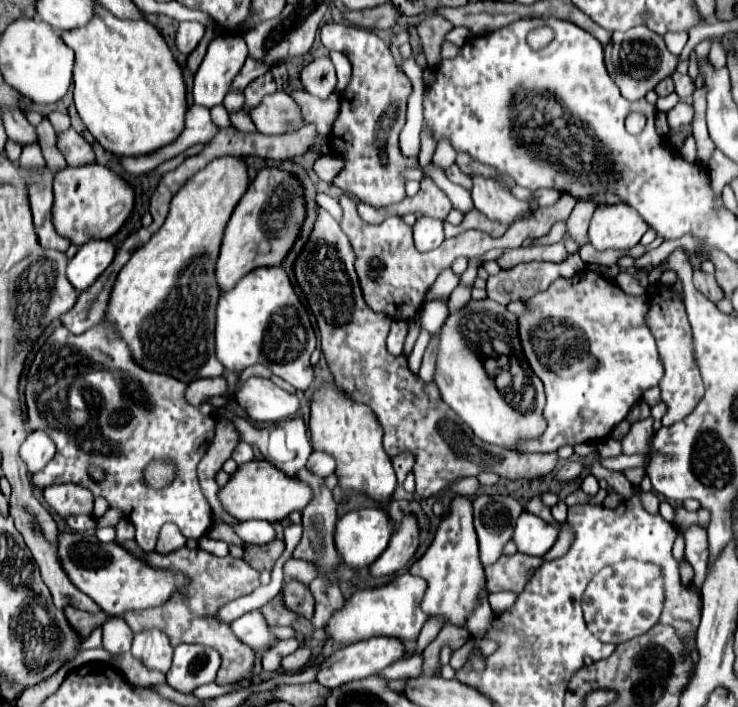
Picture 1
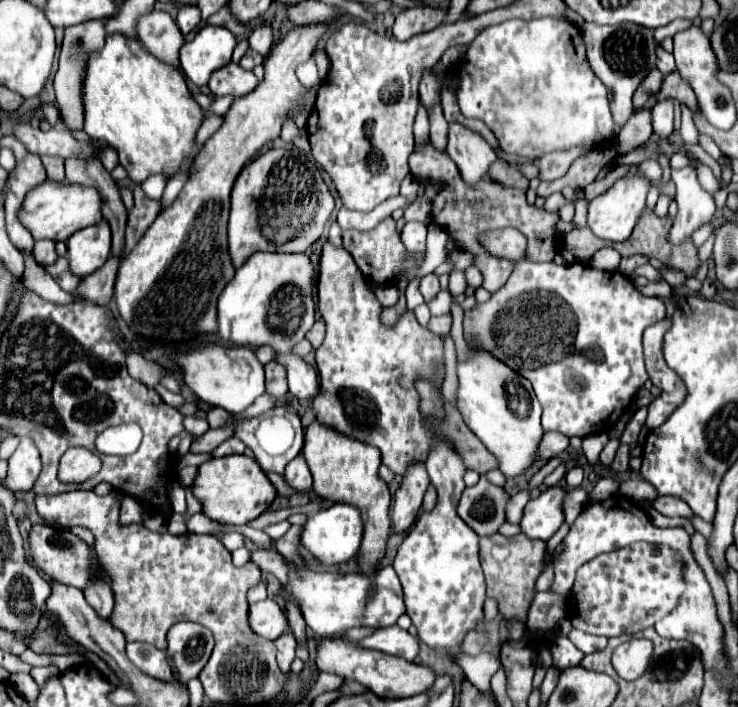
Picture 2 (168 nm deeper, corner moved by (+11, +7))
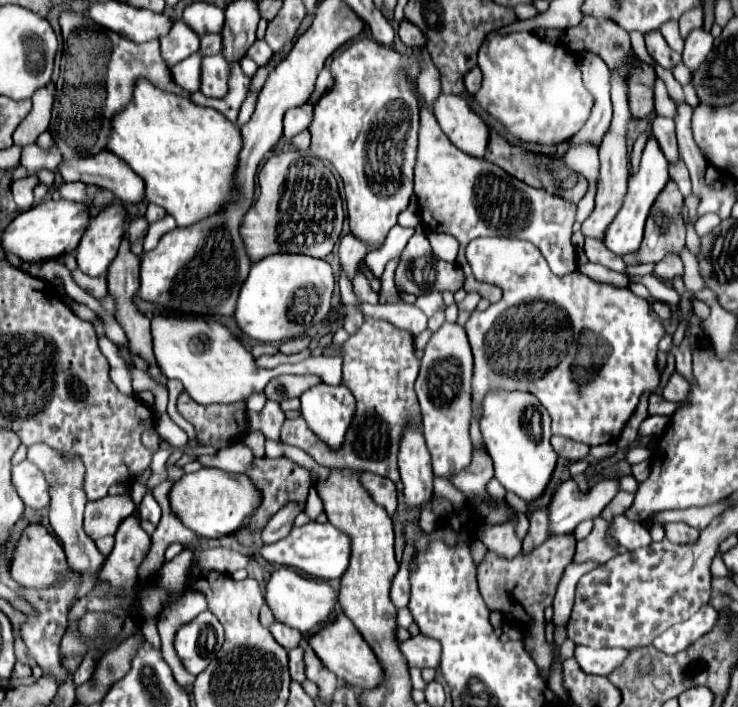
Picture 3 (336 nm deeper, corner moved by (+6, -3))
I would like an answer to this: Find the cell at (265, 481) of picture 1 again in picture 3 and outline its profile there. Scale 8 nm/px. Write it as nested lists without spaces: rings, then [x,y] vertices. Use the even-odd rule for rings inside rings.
[[[201,468],[193,474],[183,474],[169,490],[171,512],[197,536],[221,538],[245,526],[259,506],[261,494],[245,474],[231,474],[219,468]]]

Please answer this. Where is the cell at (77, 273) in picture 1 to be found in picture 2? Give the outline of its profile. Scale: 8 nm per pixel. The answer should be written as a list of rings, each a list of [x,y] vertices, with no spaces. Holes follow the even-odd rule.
[[[102,220],[96,226],[82,228],[68,238],[66,244],[70,272],[74,272],[78,278],[84,278],[98,270],[110,256],[110,226],[106,220]]]

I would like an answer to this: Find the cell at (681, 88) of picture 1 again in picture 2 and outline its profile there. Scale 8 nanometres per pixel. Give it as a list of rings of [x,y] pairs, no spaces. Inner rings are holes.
[[[658,48],[658,62],[656,62],[656,68],[658,68],[664,76],[666,76],[666,74],[672,74],[672,72],[676,70],[676,66],[674,66],[674,56],[668,54],[666,50]]]

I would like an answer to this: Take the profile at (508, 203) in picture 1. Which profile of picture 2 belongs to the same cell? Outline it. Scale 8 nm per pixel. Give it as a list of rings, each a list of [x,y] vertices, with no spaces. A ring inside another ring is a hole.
[[[452,124],[448,132],[448,156],[460,170],[462,180],[468,186],[476,186],[482,182],[498,158],[496,152],[486,144],[486,140],[460,124]]]

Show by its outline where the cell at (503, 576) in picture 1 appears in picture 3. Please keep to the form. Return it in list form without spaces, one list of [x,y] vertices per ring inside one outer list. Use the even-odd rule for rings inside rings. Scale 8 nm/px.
[[[555,534],[549,536],[541,546],[537,546],[531,554],[519,554],[513,560],[499,558],[493,552],[487,552],[483,562],[477,568],[477,582],[479,582],[479,594],[483,596],[489,610],[501,612],[507,620],[529,626],[531,636],[525,640],[527,650],[535,658],[541,676],[547,680],[549,668],[555,656],[555,644],[547,644],[545,640],[545,618],[543,610],[551,606],[557,584],[563,576],[563,570],[567,564],[571,564],[575,554],[575,534]]]

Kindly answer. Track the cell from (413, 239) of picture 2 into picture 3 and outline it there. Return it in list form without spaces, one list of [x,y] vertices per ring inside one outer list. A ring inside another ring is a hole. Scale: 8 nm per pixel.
[[[411,236],[405,250],[401,252],[397,270],[395,270],[395,284],[407,292],[407,294],[415,294],[415,296],[423,296],[429,292],[443,292],[443,290],[451,290],[457,292],[463,286],[463,272],[457,270],[455,264],[443,262],[439,258],[433,256],[429,240],[425,236]]]

